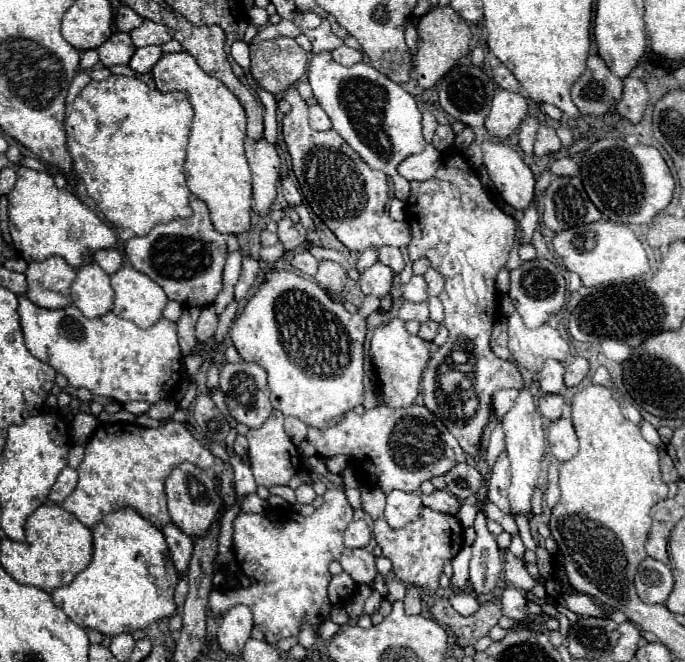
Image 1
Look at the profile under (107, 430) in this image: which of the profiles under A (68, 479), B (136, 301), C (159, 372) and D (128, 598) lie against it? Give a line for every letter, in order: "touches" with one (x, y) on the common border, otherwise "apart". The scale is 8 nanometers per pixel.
A: touches (73, 488)
B: apart
C: apart
D: touches (135, 511)

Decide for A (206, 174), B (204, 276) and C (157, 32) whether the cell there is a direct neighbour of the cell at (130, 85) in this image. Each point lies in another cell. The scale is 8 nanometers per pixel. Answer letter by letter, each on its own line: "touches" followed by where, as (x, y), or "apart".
A: touches (189, 132)
B: touches (168, 221)
C: apart

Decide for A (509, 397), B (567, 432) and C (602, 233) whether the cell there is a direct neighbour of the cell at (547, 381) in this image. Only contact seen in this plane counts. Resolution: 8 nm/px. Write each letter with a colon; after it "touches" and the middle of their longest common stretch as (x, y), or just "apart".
A: apart
B: apart
C: apart

